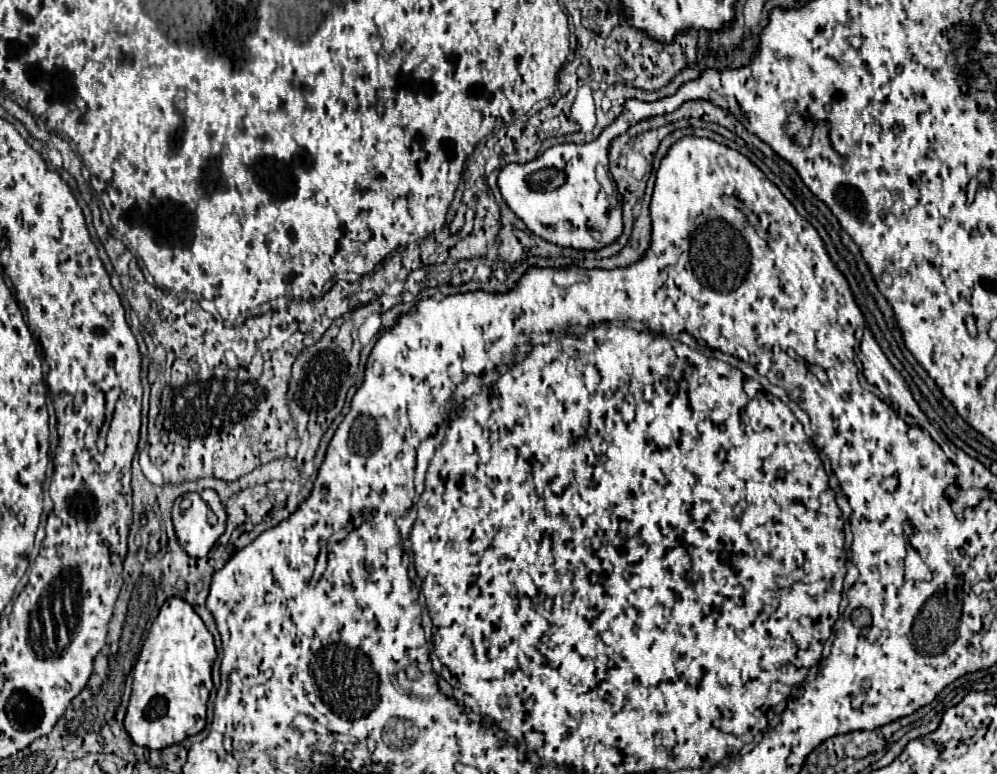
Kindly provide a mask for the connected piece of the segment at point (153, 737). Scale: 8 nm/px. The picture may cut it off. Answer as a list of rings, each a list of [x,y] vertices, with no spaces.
[[[179,597],[167,599],[149,629],[135,665],[133,693],[125,715],[125,729],[133,743],[147,749],[165,749],[197,735],[205,727],[205,709],[213,687],[211,665],[215,657],[213,635],[193,607]]]

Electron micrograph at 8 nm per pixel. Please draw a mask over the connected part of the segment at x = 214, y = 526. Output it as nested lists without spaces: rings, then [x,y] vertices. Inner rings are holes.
[[[203,489],[199,493],[185,493],[181,495],[173,505],[173,527],[179,539],[179,545],[191,555],[191,557],[203,557],[209,553],[209,549],[215,545],[215,541],[225,533],[227,525],[227,513],[225,507],[213,489]],[[189,501],[189,507],[183,507],[181,503]]]

